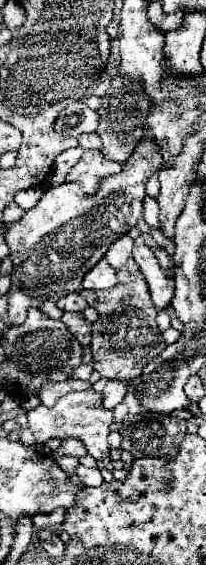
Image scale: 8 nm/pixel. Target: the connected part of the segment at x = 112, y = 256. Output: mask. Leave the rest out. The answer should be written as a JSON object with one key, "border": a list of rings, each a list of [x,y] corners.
{"border":[[[125,234],[117,242],[113,242],[113,246],[105,254],[105,260],[113,268],[119,268],[119,266],[123,266],[131,258],[131,250],[133,250],[133,238],[129,234]]]}

